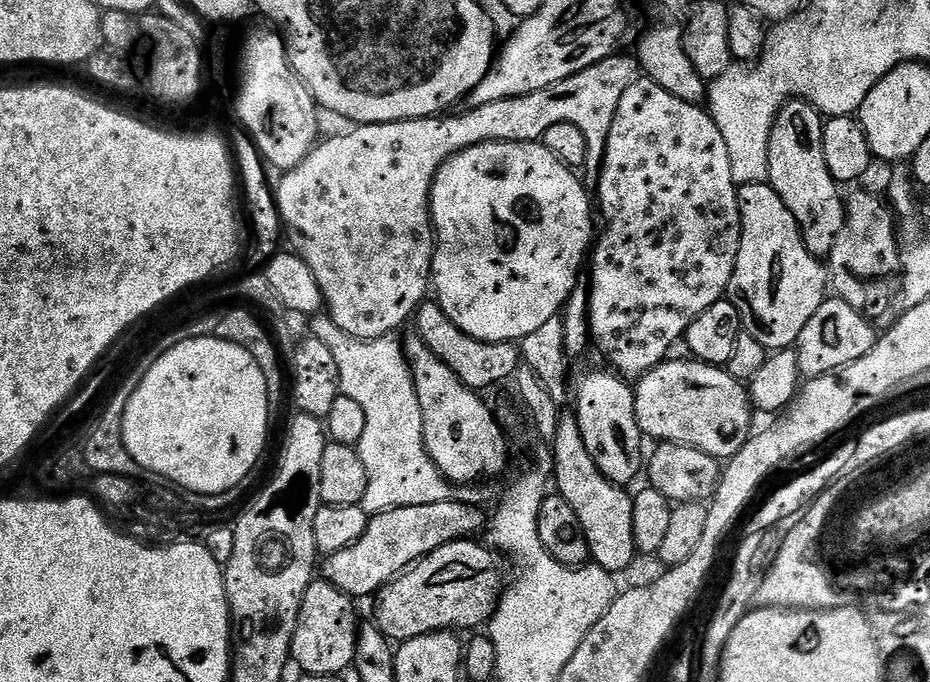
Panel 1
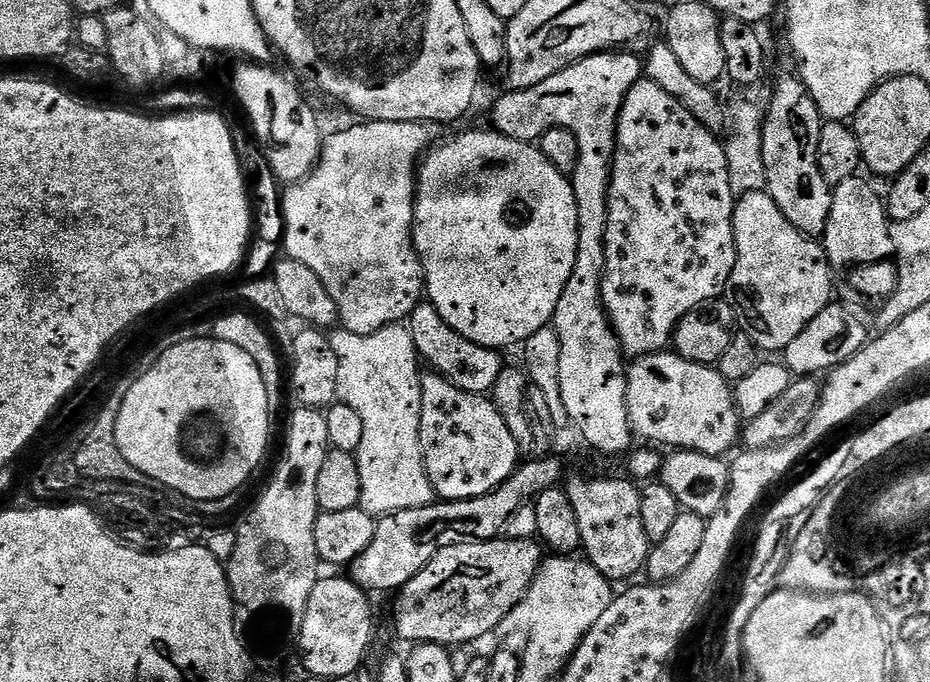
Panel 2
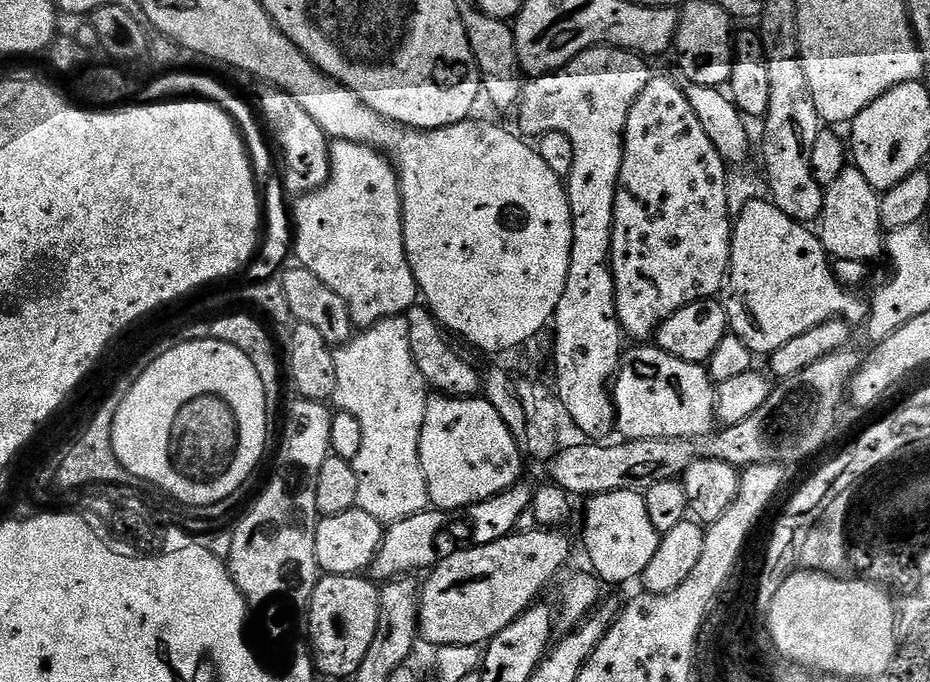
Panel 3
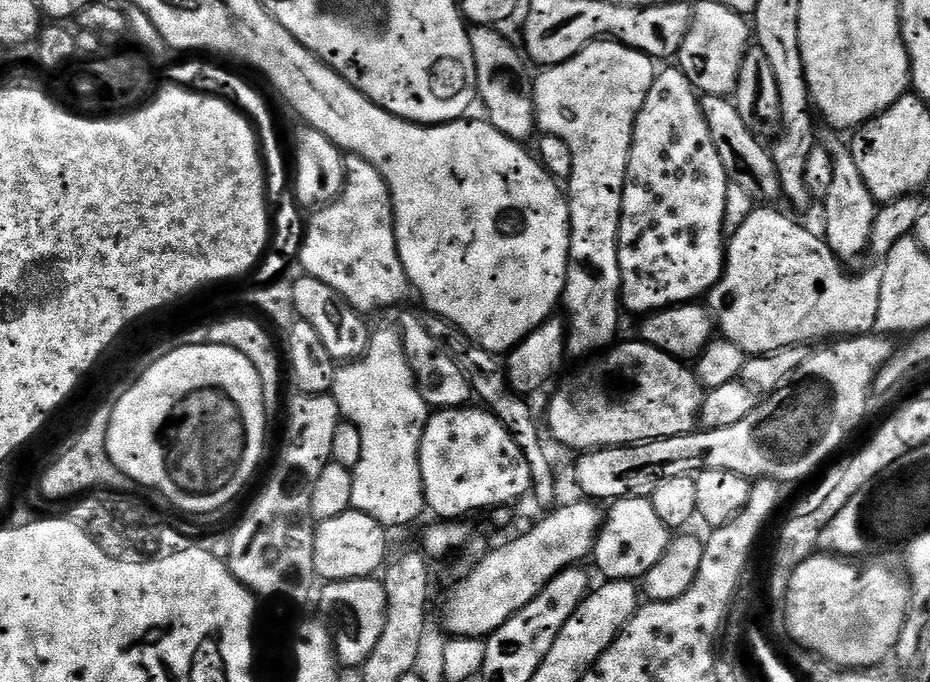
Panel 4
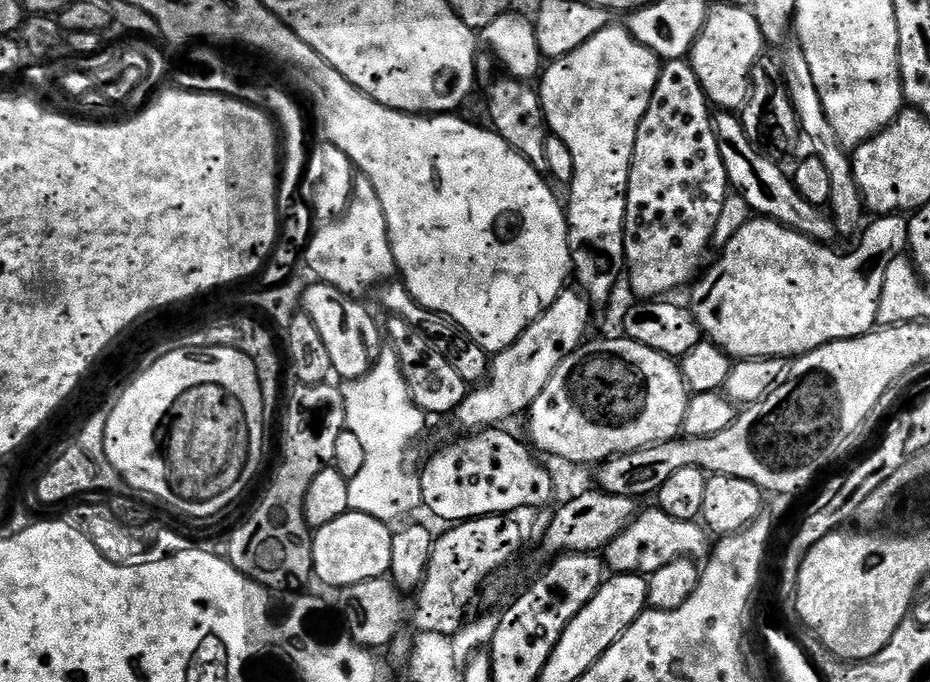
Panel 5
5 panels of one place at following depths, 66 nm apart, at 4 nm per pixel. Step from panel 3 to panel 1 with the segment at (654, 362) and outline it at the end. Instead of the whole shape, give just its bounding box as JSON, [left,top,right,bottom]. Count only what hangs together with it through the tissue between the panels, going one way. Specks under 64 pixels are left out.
[635,358,754,462]

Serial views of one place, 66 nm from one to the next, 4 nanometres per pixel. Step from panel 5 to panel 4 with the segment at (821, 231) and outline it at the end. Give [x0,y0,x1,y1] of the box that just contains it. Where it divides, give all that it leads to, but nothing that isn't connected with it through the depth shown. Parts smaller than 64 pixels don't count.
[700,96,781,206]

